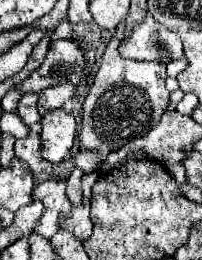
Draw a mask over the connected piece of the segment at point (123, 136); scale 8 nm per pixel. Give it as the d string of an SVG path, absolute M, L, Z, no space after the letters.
M124 22L118 24L112 40L108 42L94 84L82 106L80 148L98 150L102 162L111 152L120 150L126 142L136 140L148 134L152 128L156 128L170 104L170 92L164 86L166 66L160 62L124 60L118 52L122 40L124 40Z

